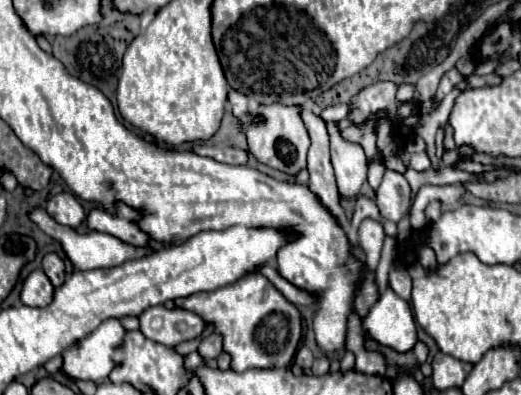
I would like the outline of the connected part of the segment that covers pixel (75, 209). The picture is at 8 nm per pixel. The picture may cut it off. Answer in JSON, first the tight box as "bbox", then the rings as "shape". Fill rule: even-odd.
{"bbox":[45,193,85,229],"shape":[[[61,193],[61,195],[49,197],[45,209],[47,209],[49,217],[53,217],[57,223],[67,225],[67,227],[73,227],[73,229],[75,229],[75,227],[83,221],[83,217],[85,217],[83,207],[79,205],[77,197],[71,195],[71,193]]]}

